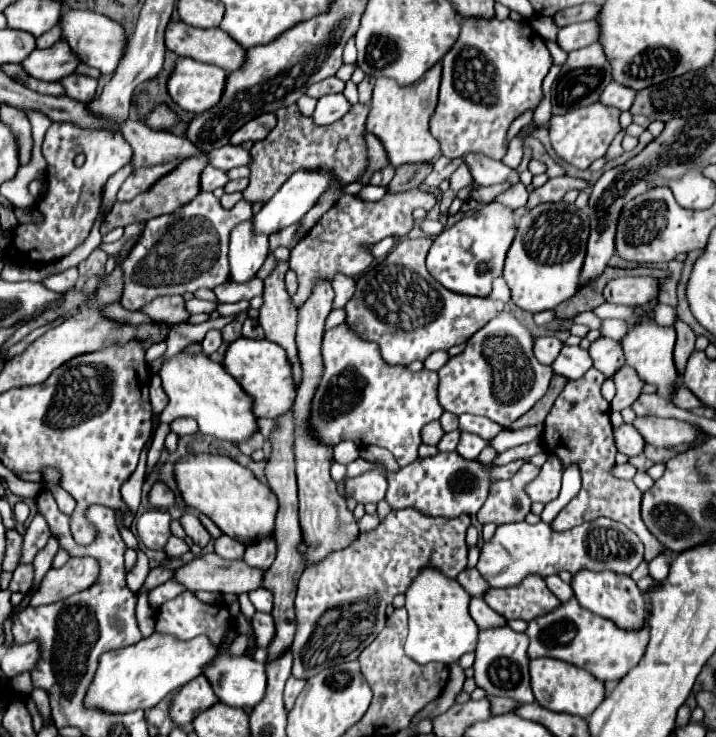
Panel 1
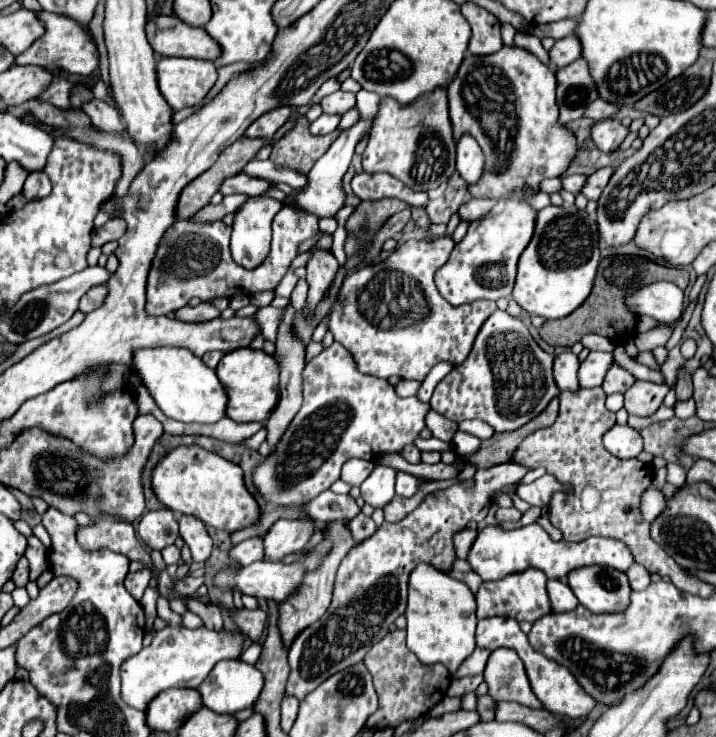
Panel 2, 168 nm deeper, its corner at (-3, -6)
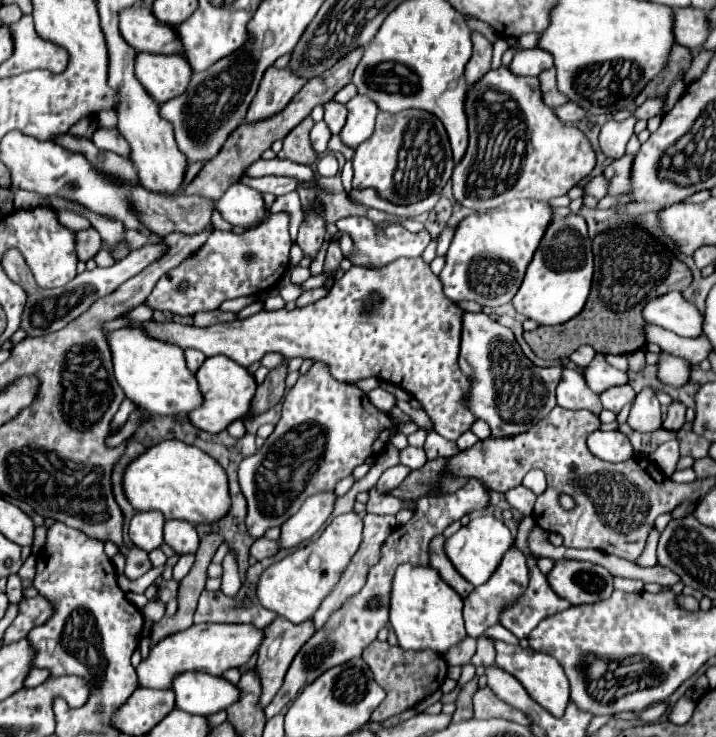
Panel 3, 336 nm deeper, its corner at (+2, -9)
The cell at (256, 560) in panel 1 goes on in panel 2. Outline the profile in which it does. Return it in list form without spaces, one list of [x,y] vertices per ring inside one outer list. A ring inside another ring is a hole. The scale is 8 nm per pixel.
[[[297,519],[297,521],[277,521],[269,533],[263,537],[265,541],[265,559],[281,561],[289,553],[299,553],[315,531],[315,519]]]

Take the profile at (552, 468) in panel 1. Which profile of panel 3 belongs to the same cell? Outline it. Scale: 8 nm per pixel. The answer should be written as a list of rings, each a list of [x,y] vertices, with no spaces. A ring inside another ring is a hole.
[[[516,486],[506,492],[506,500],[522,516],[530,516],[534,510],[534,504],[536,504],[536,494],[532,490],[528,490],[526,486]]]

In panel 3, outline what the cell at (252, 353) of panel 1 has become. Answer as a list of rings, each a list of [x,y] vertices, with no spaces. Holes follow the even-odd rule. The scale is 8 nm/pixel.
[[[228,356],[206,358],[206,362],[196,372],[196,380],[202,388],[204,404],[198,410],[190,412],[190,420],[200,430],[206,430],[206,432],[212,432],[212,434],[222,432],[234,420],[240,420],[250,412],[252,398],[256,394],[256,378],[248,372],[248,368],[234,364],[234,360],[230,360]]]

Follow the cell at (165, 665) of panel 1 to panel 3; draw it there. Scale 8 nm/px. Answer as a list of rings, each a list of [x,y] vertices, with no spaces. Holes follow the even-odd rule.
[[[194,624],[182,632],[166,636],[152,646],[148,658],[144,658],[136,666],[138,686],[140,688],[172,688],[174,676],[182,672],[206,672],[220,676],[228,668],[242,666],[250,660],[254,650],[260,646],[264,638],[264,630],[258,630],[250,624]]]

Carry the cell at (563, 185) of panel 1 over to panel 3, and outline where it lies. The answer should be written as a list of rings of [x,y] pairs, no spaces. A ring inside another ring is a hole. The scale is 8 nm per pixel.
[[[622,156],[604,168],[604,178],[608,180],[608,196],[618,196],[630,188],[630,166],[632,156]]]

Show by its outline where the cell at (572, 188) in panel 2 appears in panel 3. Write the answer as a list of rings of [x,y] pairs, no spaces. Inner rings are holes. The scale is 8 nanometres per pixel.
[[[594,176],[588,180],[588,184],[584,186],[584,196],[594,196],[596,200],[600,200],[606,194],[608,182],[604,176]]]

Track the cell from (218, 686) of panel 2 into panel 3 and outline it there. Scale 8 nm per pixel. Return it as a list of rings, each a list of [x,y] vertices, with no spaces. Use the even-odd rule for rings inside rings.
[[[184,672],[174,680],[172,690],[176,694],[176,708],[200,716],[212,716],[238,700],[236,684],[222,676],[206,676],[204,672]]]

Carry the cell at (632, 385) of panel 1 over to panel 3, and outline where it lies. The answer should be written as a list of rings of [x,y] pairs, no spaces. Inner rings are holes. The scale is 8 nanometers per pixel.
[[[644,388],[640,394],[636,394],[632,402],[628,424],[638,432],[652,432],[662,426],[660,416],[660,402],[656,394],[650,388]]]

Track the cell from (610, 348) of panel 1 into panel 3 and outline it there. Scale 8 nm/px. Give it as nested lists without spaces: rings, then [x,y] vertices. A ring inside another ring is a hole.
[[[622,384],[622,386],[614,386],[614,388],[608,388],[606,392],[602,392],[600,394],[600,400],[602,400],[602,406],[606,410],[620,412],[620,408],[624,404],[628,404],[634,396],[636,396],[634,388],[630,384]]]

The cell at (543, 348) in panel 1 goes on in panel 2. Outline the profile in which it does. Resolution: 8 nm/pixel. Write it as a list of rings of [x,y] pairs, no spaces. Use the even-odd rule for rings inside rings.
[[[571,351],[555,357],[553,375],[555,375],[555,381],[561,391],[579,391],[577,369],[579,369],[579,359]]]

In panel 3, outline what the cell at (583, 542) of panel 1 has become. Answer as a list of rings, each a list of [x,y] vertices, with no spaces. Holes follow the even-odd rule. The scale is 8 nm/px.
[[[478,516],[472,518],[468,522],[468,526],[462,526],[454,536],[450,536],[446,540],[446,554],[452,560],[452,564],[456,566],[456,570],[474,586],[484,584],[486,580],[490,580],[490,576],[494,574],[494,570],[498,568],[498,564],[502,562],[504,554],[516,548],[516,540],[512,538],[510,530],[506,528],[506,524],[494,516]]]

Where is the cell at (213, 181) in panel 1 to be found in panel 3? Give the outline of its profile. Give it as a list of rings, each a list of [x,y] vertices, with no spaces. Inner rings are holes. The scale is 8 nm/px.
[[[242,176],[242,184],[258,190],[260,194],[282,196],[282,194],[288,194],[288,192],[296,190],[298,180],[296,178],[286,178],[286,176],[262,176],[262,178]]]

